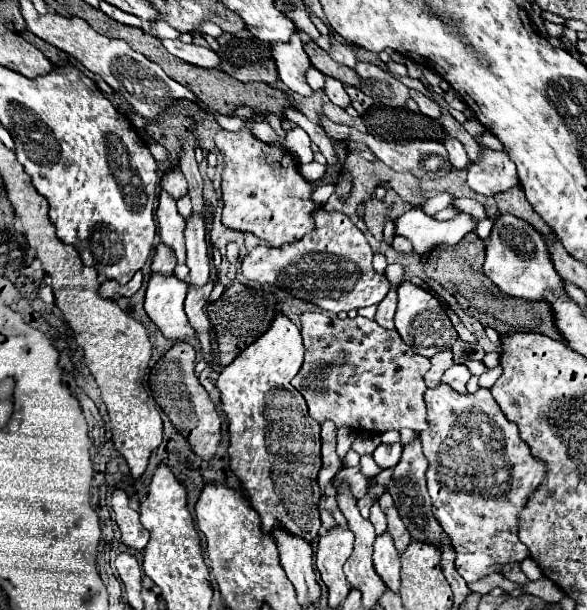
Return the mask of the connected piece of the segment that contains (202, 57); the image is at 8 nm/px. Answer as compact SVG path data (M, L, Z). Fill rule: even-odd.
M161 39L161 43L171 55L175 55L175 57L179 57L179 59L191 63L191 65L199 65L199 67L211 69L211 67L217 67L221 63L219 55L215 51L207 49L207 47L199 47L195 43L185 45L181 41L171 41L171 39Z

